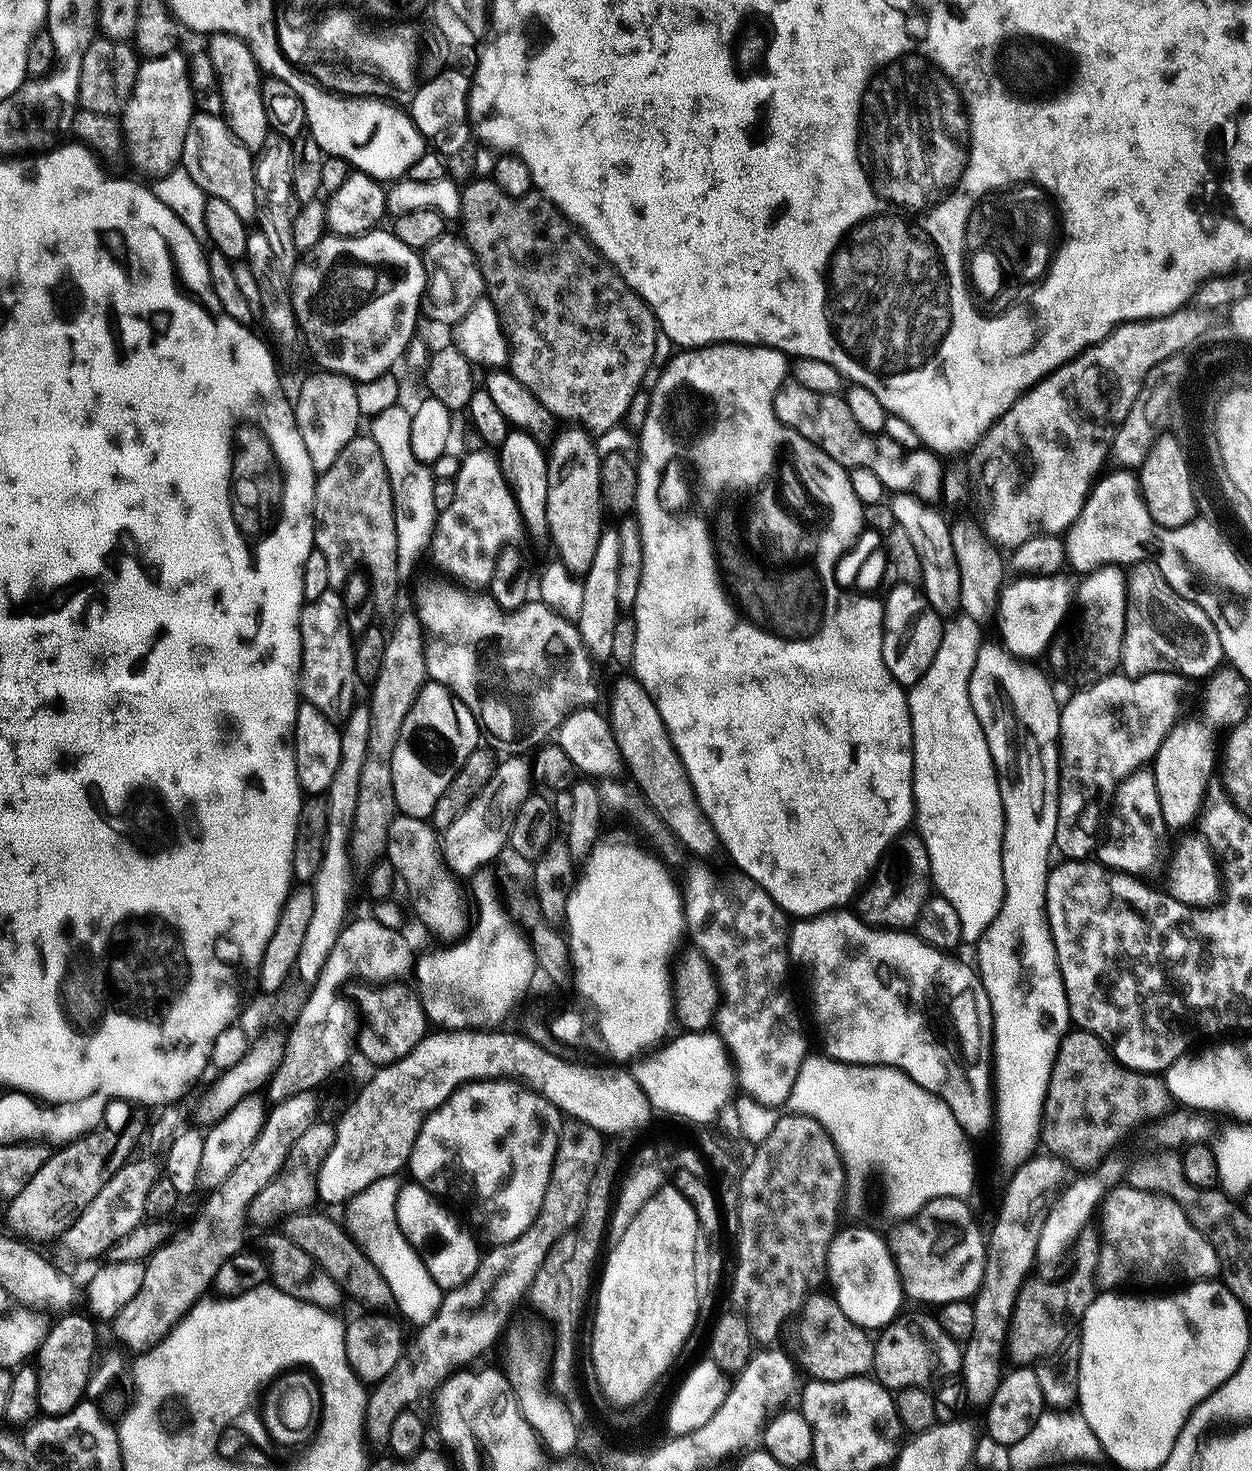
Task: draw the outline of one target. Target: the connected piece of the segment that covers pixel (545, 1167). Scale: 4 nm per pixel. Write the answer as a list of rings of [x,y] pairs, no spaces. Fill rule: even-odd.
[[[478,1080],[471,1084],[464,1084],[461,1088],[456,1088],[454,1094],[450,1094],[447,1102],[440,1108],[433,1110],[422,1122],[422,1130],[418,1130],[418,1138],[414,1142],[414,1150],[410,1154],[406,1168],[409,1173],[412,1171],[411,1179],[424,1187],[432,1197],[447,1202],[453,1209],[460,1208],[461,1213],[459,1212],[459,1215],[461,1217],[464,1215],[474,1227],[480,1228],[481,1234],[489,1240],[487,1242],[489,1245],[495,1246],[514,1242],[514,1238],[521,1236],[532,1225],[534,1218],[540,1212],[542,1198],[546,1194],[546,1186],[550,1182],[552,1163],[556,1161],[556,1148],[560,1144],[560,1133],[562,1131],[560,1120],[562,1121],[562,1114],[545,1096],[539,1096],[538,1093],[525,1088],[519,1082]]]

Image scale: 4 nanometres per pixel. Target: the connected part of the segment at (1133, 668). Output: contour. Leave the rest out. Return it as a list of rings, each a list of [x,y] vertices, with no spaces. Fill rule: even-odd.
[[[1145,562],[1131,565],[1127,569],[1126,579],[1128,585],[1126,586],[1126,610],[1124,611],[1124,645],[1120,651],[1119,662],[1123,675],[1135,678],[1146,674],[1158,674],[1159,672],[1176,672],[1180,676],[1189,678],[1195,678],[1195,676],[1207,678],[1225,663],[1222,642],[1218,642],[1218,630],[1214,630],[1214,622],[1210,622],[1210,618],[1206,618],[1206,614],[1201,608],[1194,606],[1194,602],[1182,598],[1182,594],[1178,594],[1178,590],[1174,590],[1174,586],[1170,586],[1170,582],[1166,582],[1166,578],[1162,578],[1162,574],[1157,570],[1155,563]]]

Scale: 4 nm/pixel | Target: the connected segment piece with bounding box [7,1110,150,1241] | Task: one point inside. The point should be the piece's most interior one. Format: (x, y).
(48, 1204)

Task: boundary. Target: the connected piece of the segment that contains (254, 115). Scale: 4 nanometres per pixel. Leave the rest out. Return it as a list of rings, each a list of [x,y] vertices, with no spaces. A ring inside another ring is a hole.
[[[213,32],[207,37],[206,51],[210,62],[214,62],[214,74],[218,74],[218,86],[222,90],[223,118],[230,126],[234,138],[246,146],[253,154],[259,153],[260,147],[270,134],[266,105],[262,102],[262,73],[256,64],[254,54],[242,38],[225,32]]]

